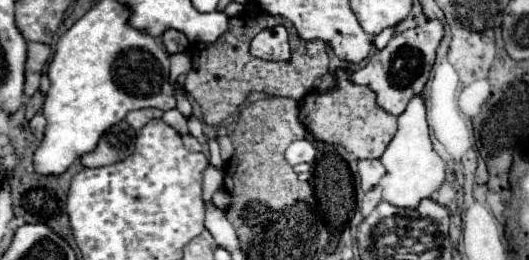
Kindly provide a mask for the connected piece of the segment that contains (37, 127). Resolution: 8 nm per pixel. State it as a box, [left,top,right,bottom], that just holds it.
[30,113,46,139]

